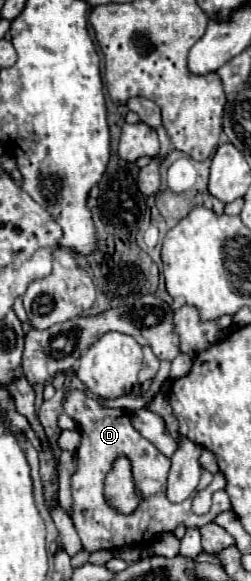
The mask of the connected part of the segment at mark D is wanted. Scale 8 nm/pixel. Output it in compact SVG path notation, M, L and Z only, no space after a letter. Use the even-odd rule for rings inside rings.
M73 390L65 404L63 404L65 414L69 414L79 430L81 430L81 446L77 448L77 468L75 474L71 476L71 492L73 492L73 524L75 530L83 542L83 548L89 552L95 550L115 550L121 548L123 544L133 544L133 546L145 546L151 540L155 540L161 532L171 532L179 524L185 524L187 528L195 526L201 528L209 522L215 520L217 514L231 510L231 502L225 490L217 490L213 494L213 504L211 510L203 516L197 516L191 512L191 502L193 496L189 496L181 504L173 504L165 496L165 484L167 484L167 472L169 472L169 458L163 456L149 440L145 440L131 424L131 416L125 410L113 410L101 406L99 400L89 398L81 390ZM119 456L129 456L133 462L133 476L137 482L137 490L141 494L141 504L139 508L129 514L117 514L113 512L103 498L103 482L107 472L111 470L111 464Z

